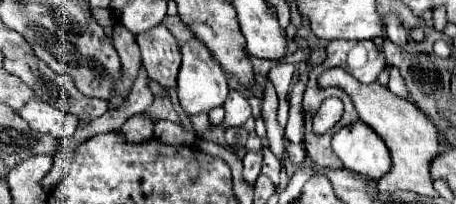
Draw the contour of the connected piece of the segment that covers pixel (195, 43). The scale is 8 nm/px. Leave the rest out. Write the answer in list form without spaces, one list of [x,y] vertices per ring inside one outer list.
[[[189,40],[183,48],[181,48],[181,68],[179,68],[179,76],[177,76],[177,96],[179,96],[179,104],[181,108],[193,116],[193,114],[201,114],[201,112],[209,112],[217,106],[223,106],[229,86],[227,86],[227,76],[223,72],[223,68],[219,66],[219,62],[215,60],[215,56],[207,50],[207,46],[199,40]]]

